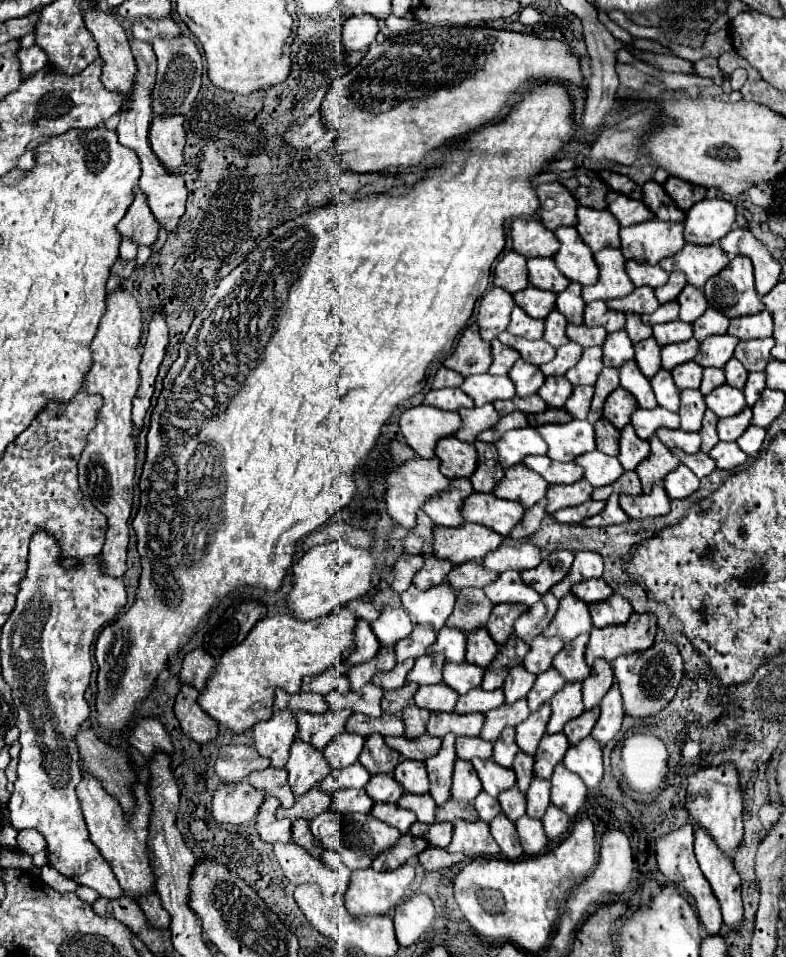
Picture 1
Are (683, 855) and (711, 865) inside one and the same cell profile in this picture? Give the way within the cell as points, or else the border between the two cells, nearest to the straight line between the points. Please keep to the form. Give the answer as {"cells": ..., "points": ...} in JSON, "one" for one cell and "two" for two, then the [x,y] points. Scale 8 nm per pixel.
{"cells":"two","points":[[695,830],[694,853],[698,865],[701,867],[702,875],[706,878],[706,881],[709,881],[710,889],[713,889],[713,893]]}

